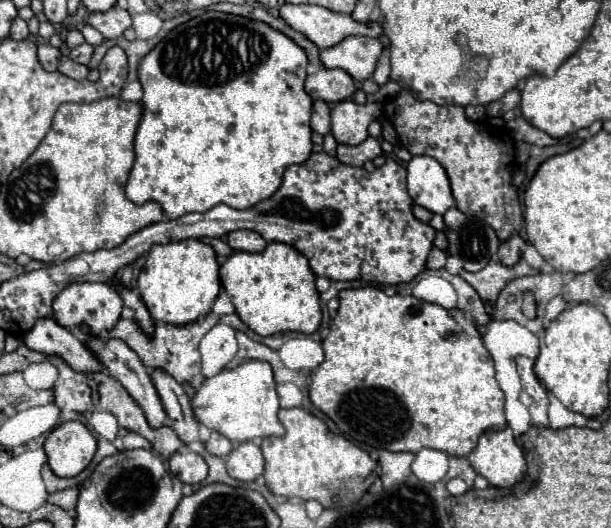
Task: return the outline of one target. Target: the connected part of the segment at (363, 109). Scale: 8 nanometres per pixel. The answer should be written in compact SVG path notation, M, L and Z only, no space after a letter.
M342 100L332 108L332 136L338 144L356 146L368 138L368 124L380 118L378 104L356 104L354 100Z

